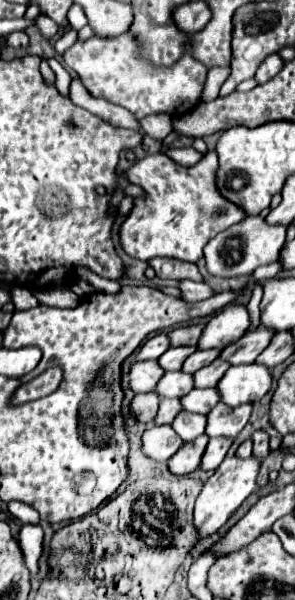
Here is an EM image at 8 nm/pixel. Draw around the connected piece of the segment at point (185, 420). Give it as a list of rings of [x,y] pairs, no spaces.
[[[179,412],[171,424],[171,428],[177,432],[177,436],[183,442],[193,442],[197,436],[205,432],[207,416],[193,414],[193,412]]]

